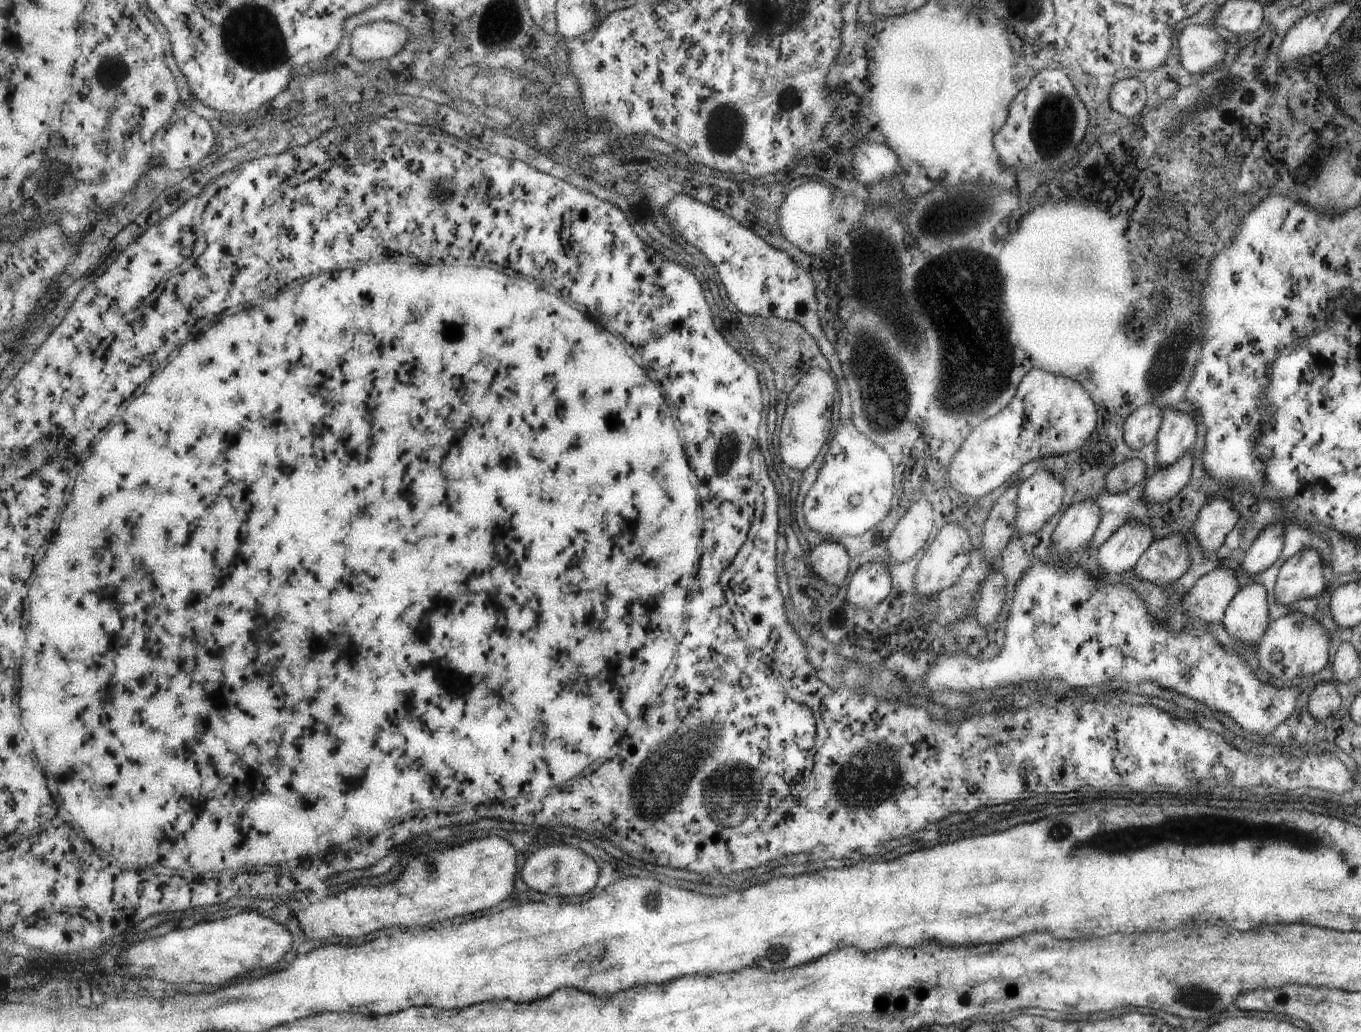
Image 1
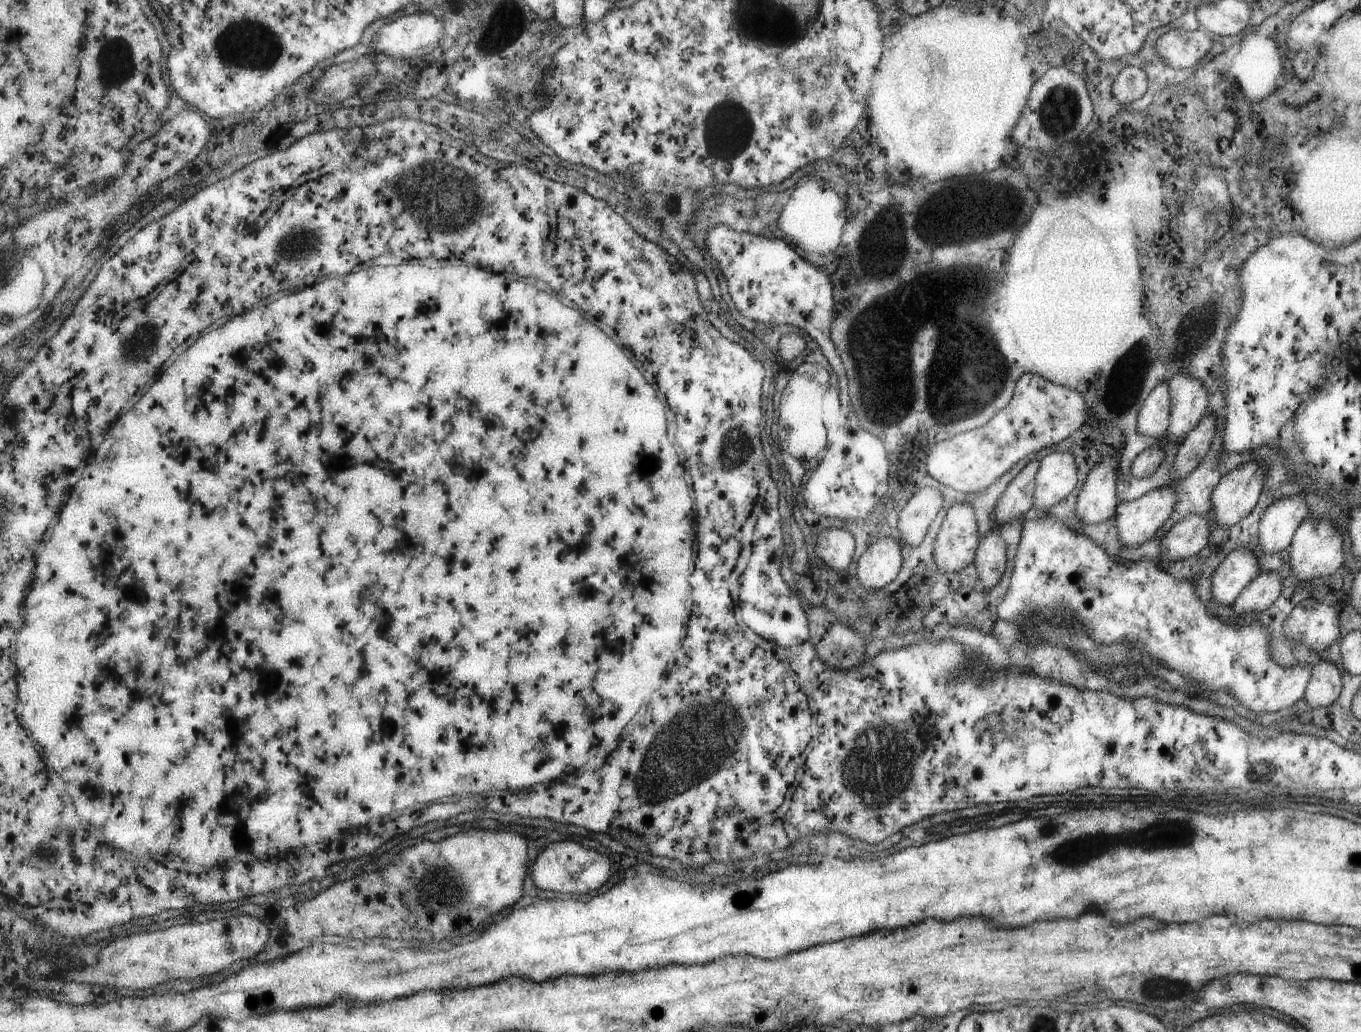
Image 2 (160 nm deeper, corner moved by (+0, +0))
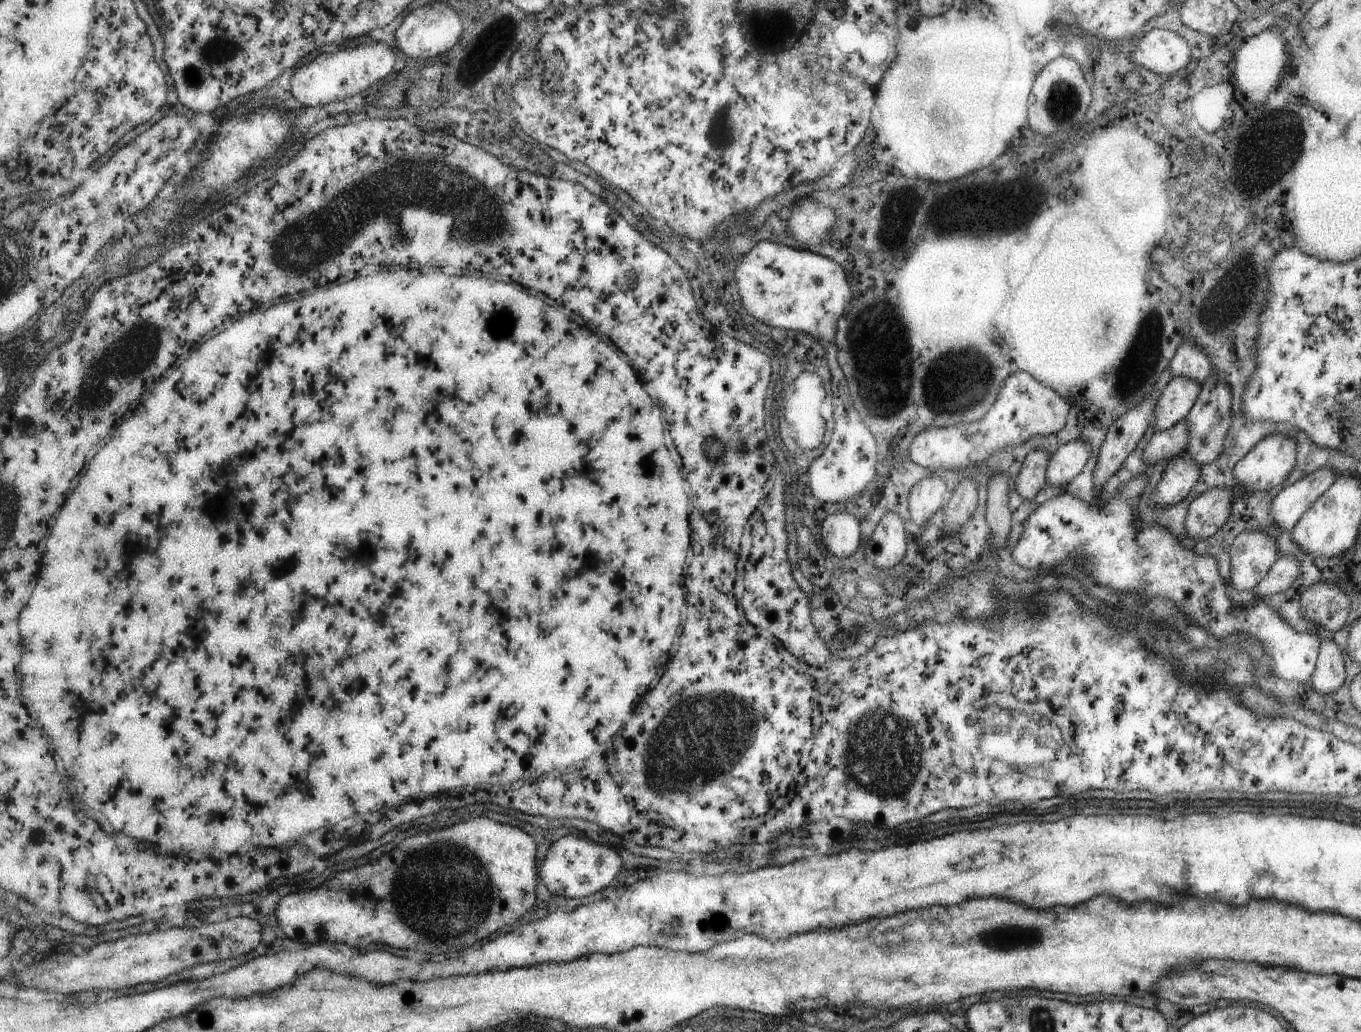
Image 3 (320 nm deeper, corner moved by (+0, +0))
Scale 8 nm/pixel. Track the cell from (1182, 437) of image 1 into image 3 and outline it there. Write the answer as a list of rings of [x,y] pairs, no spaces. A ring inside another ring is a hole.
[[[1185,339],[1178,344],[1177,351],[1170,359],[1168,367],[1171,369],[1172,376],[1182,376],[1193,379],[1199,384],[1209,376],[1212,366],[1210,358],[1189,339]]]

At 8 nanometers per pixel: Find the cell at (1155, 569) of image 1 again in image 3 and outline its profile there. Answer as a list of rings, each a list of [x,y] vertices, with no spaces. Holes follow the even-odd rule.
[[[1212,486],[1196,496],[1184,518],[1185,536],[1205,538],[1216,532],[1229,516],[1233,493],[1229,487]]]

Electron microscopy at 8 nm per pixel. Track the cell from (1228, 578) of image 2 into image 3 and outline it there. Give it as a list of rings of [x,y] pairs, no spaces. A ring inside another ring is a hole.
[[[1243,530],[1231,542],[1231,584],[1237,590],[1250,590],[1278,557],[1275,539],[1265,531]]]

